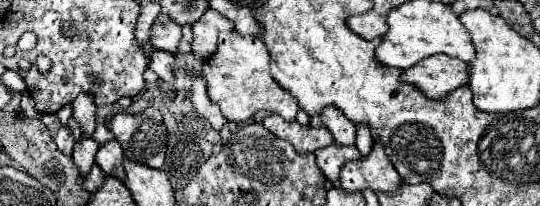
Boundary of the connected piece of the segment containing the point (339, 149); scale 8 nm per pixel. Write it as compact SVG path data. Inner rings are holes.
M333 143L331 147L325 147L325 149L315 151L315 157L317 157L317 165L319 165L321 171L325 173L325 177L335 183L335 181L339 181L341 169L343 169L349 161L361 159L361 153L357 151L355 145L353 145L353 147L343 147L343 145Z

